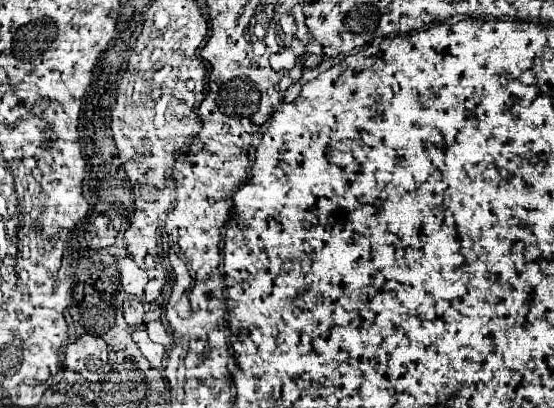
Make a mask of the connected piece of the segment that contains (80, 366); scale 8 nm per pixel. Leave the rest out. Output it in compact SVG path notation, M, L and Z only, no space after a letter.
M84 334L76 342L66 346L64 368L78 372L90 382L100 382L106 372L110 372L106 342L98 336Z

